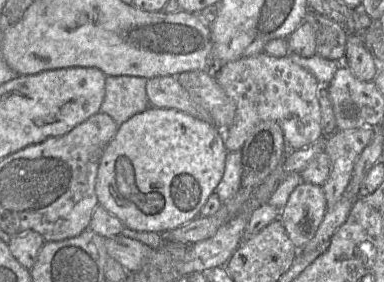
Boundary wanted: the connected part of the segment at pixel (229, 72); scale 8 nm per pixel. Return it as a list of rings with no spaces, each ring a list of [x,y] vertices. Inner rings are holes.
[[[266,52],[229,61],[211,70],[216,81],[236,105],[232,124],[223,130],[227,151],[240,150],[255,126],[265,120],[276,122],[282,129],[286,154],[314,143],[324,136],[317,97],[320,82],[294,63],[289,56],[274,57]]]

